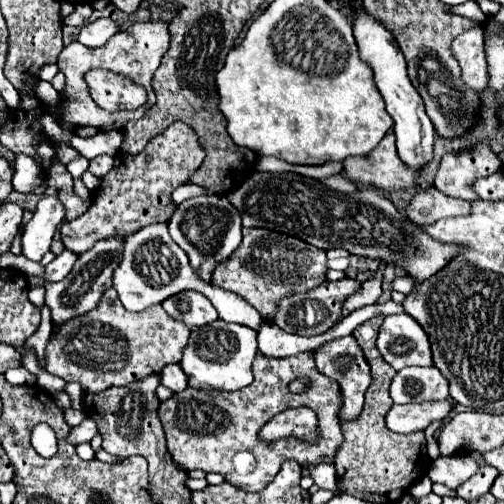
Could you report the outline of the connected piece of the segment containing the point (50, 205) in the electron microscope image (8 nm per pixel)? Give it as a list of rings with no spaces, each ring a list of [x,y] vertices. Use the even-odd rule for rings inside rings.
[[[44,195],[38,201],[32,221],[24,227],[22,255],[32,261],[40,261],[44,253],[50,249],[54,231],[64,221],[64,215],[66,215],[64,203],[54,195]]]

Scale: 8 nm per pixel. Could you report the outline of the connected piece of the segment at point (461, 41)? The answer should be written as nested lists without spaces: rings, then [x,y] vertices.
[[[474,27],[454,39],[454,55],[462,69],[462,83],[472,91],[484,91],[486,51],[482,27]]]

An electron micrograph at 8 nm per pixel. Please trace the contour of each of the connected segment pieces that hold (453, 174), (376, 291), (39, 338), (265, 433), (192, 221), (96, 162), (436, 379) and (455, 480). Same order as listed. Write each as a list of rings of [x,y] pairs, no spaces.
[[[476,141],[464,151],[454,151],[444,155],[434,185],[450,197],[472,201],[478,199],[478,195],[472,191],[472,183],[480,177],[496,173],[500,167],[502,161],[492,151],[488,141]]]
[[[380,263],[378,269],[364,281],[362,293],[354,293],[354,297],[350,297],[350,301],[346,301],[346,313],[342,317],[346,317],[348,313],[352,313],[358,307],[372,305],[378,301],[378,297],[382,293],[382,277],[384,277],[386,267],[388,267],[388,263]]]
[[[44,305],[44,307],[42,307],[42,323],[40,323],[40,329],[38,329],[34,335],[30,335],[30,339],[26,339],[26,343],[20,347],[20,355],[24,357],[24,355],[26,355],[26,349],[28,349],[28,347],[33,347],[38,357],[44,359],[44,349],[48,344],[50,331],[52,331],[50,309],[48,309],[48,305]]]
[[[308,407],[288,409],[268,421],[258,435],[266,443],[274,443],[282,437],[291,436],[298,441],[312,441],[318,438],[318,419],[315,412]]]
[[[206,195],[194,197],[178,205],[178,211],[168,223],[172,239],[186,251],[192,269],[198,277],[210,285],[212,273],[218,263],[226,261],[230,253],[242,241],[242,217],[238,209],[228,201],[226,195]]]
[[[98,155],[98,157],[90,159],[88,171],[90,171],[92,175],[96,175],[96,177],[104,177],[104,175],[112,169],[112,163],[114,163],[112,157],[108,157],[108,155]]]
[[[404,367],[398,371],[390,385],[390,397],[394,403],[422,403],[448,397],[446,377],[430,367]]]
[[[440,457],[430,463],[428,477],[434,483],[444,483],[450,489],[456,489],[464,481],[468,481],[478,471],[478,465],[474,465],[472,457]]]

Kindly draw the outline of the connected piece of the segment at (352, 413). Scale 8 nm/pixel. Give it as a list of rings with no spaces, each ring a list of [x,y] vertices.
[[[348,335],[348,337],[334,339],[326,345],[322,345],[316,351],[316,365],[318,365],[318,369],[322,369],[322,373],[326,373],[326,377],[338,381],[338,385],[340,385],[340,391],[342,391],[342,397],[344,397],[342,409],[338,413],[340,419],[356,419],[358,413],[362,411],[362,405],[364,405],[364,393],[366,393],[368,385],[372,383],[370,365],[366,361],[358,341],[352,335]]]

